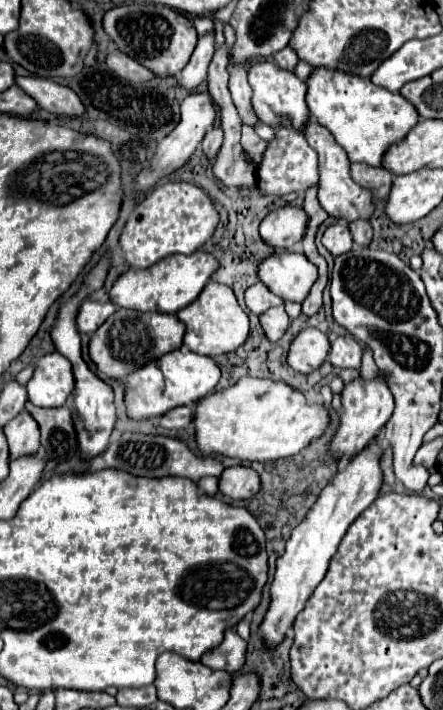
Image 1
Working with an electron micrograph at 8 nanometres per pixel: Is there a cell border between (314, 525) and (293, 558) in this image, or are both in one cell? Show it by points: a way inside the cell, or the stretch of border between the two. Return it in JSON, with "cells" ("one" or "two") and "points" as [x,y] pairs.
{"cells":"one","points":[[307,552]]}

